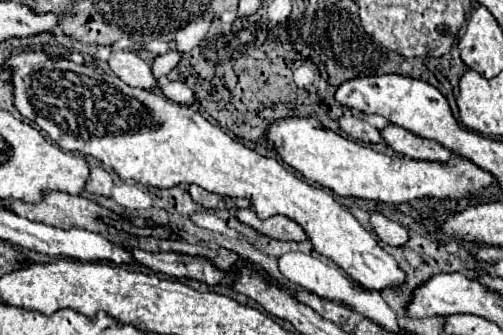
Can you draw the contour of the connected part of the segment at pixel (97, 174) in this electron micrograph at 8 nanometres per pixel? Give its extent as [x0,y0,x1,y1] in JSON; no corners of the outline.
[85,167,113,197]

